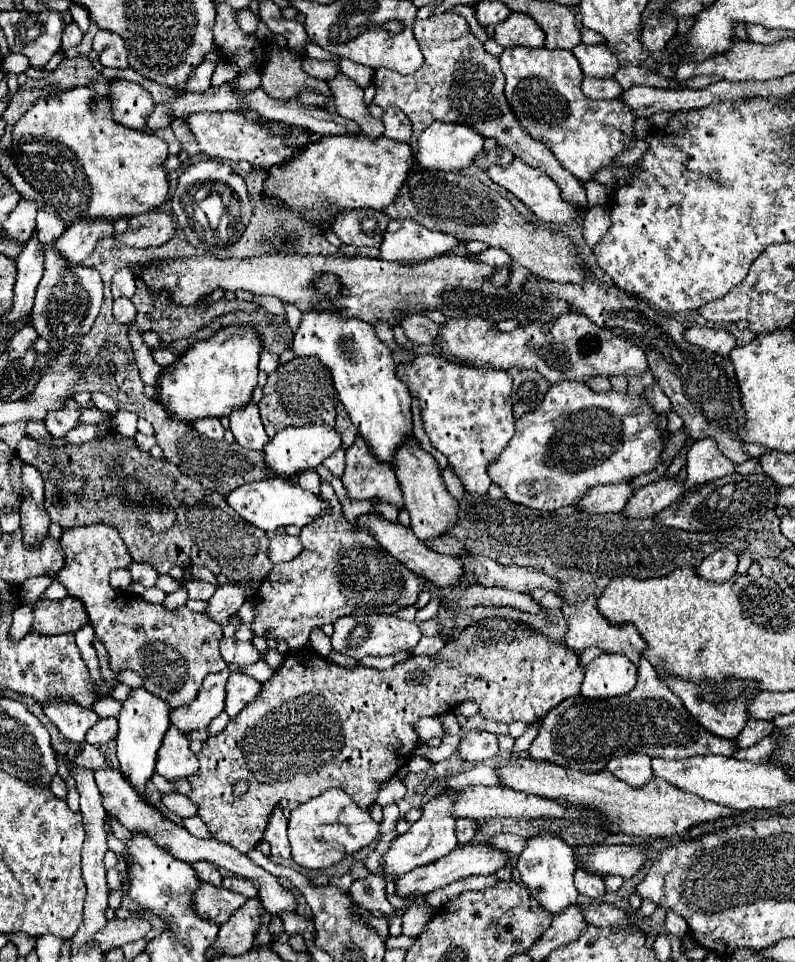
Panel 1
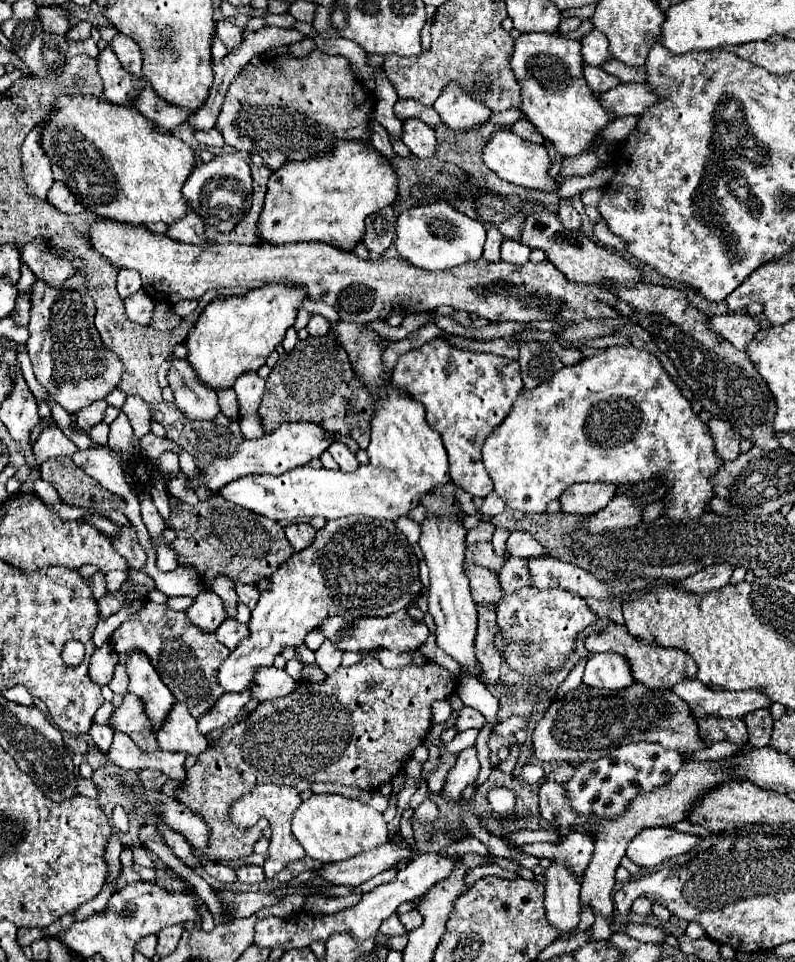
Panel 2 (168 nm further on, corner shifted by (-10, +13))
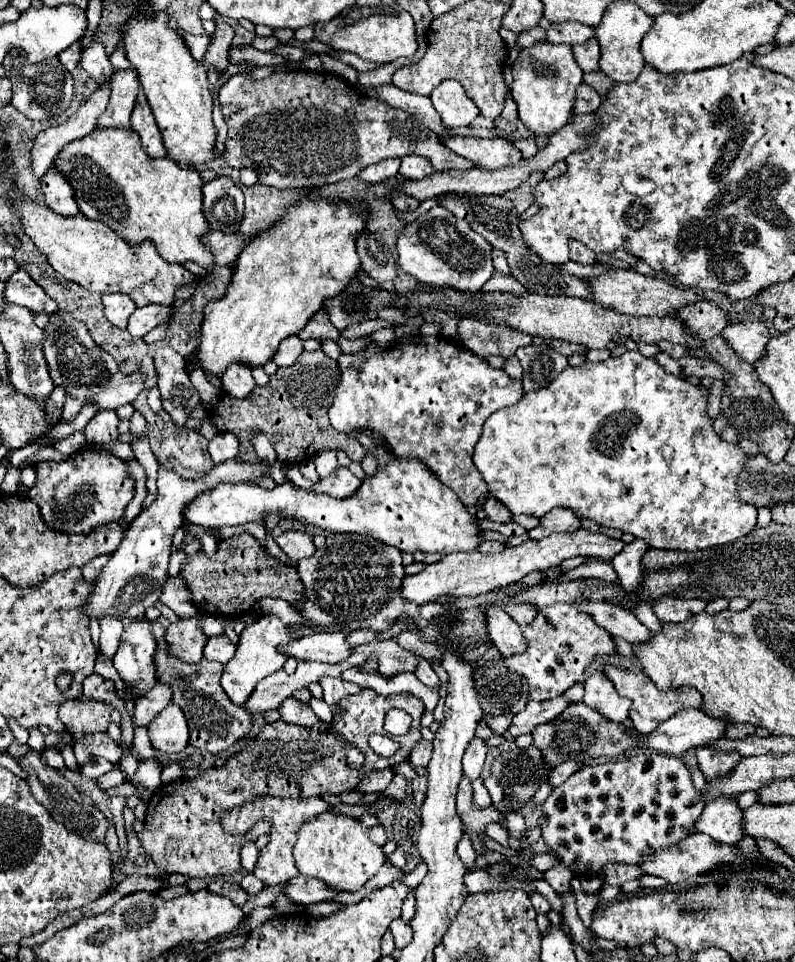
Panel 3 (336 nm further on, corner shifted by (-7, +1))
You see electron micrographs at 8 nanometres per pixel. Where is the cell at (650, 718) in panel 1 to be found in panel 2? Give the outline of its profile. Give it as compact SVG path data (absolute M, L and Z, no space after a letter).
M584 683L568 691L562 699L552 701L544 717L532 733L534 755L548 763L582 763L586 759L600 759L618 749L618 745L652 741L678 751L702 749L698 739L698 723L690 719L682 699L672 691L646 691L632 683L626 691L598 691Z

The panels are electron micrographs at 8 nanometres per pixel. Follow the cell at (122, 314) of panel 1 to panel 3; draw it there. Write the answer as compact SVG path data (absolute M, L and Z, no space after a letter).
M145 305L145 307L139 307L139 309L135 309L131 313L127 331L133 337L145 337L153 327L169 321L169 317L171 317L171 309L169 307L163 307L163 305Z

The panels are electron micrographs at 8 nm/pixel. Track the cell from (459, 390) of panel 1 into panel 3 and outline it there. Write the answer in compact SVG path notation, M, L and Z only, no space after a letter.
M415 337L411 343L397 341L381 355L369 357L359 371L343 369L341 381L337 385L335 401L329 409L331 425L341 433L351 433L355 429L375 429L379 431L393 453L399 457L417 457L429 465L431 471L451 487L465 507L477 505L479 499L487 495L487 485L473 465L473 449L481 437L483 423L487 417L503 407L515 405L523 397L523 385L519 379L509 377L503 369L489 367L483 359L475 357L463 345L449 341L445 337Z

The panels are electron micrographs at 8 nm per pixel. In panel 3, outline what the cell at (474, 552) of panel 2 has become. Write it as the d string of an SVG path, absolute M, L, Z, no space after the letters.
M577 529L567 535L549 535L545 539L527 539L519 547L503 549L499 553L449 553L441 561L427 565L421 573L417 575L407 575L403 581L403 599L413 601L417 605L437 601L441 595L451 595L451 597L463 597L463 595L481 595L489 593L501 587L509 587L513 583L519 583L525 575L537 569L547 569L555 567L565 559L571 557L595 557L603 561L611 561L621 549L623 549L621 539L613 539L601 531L589 531L589 529Z

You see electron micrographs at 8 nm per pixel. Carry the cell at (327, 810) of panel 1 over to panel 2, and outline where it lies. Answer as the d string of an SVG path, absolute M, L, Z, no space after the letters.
M324 793L312 795L298 807L292 819L292 833L304 847L306 855L322 863L336 863L350 859L358 853L380 847L390 839L382 813L378 813L370 805L360 803L358 799L348 799L342 795L324 795Z

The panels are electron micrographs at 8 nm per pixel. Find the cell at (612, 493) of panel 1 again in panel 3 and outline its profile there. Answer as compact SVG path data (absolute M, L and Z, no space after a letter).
M557 507L557 509L553 509L541 517L539 527L531 529L529 537L531 539L543 539L543 537L549 537L551 533L563 533L563 531L573 533L579 527L581 527L581 519L575 513L571 513L571 509Z

